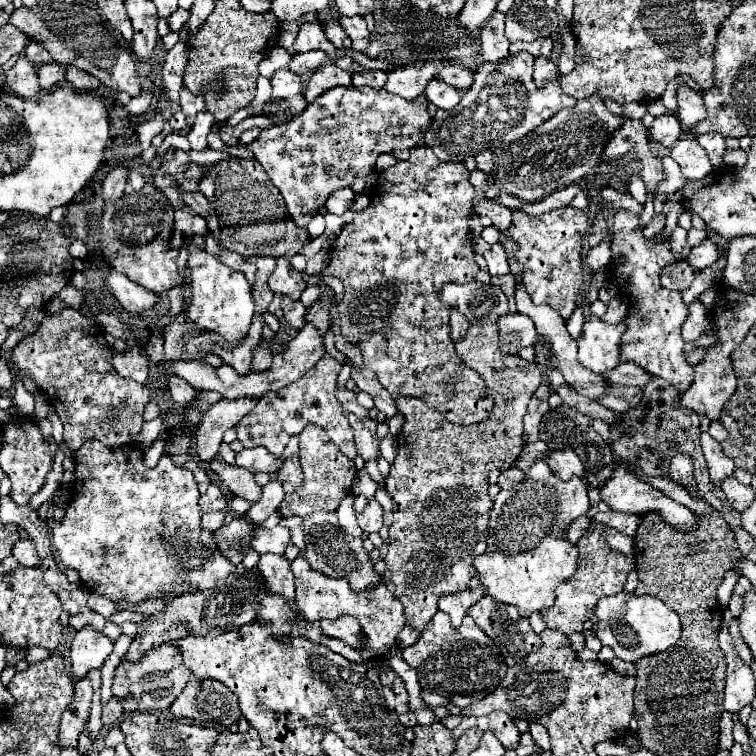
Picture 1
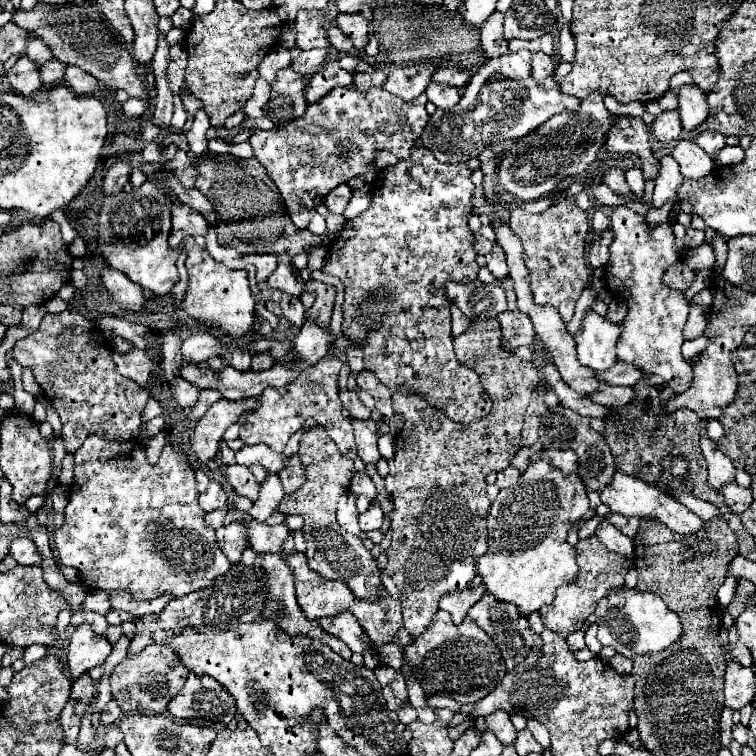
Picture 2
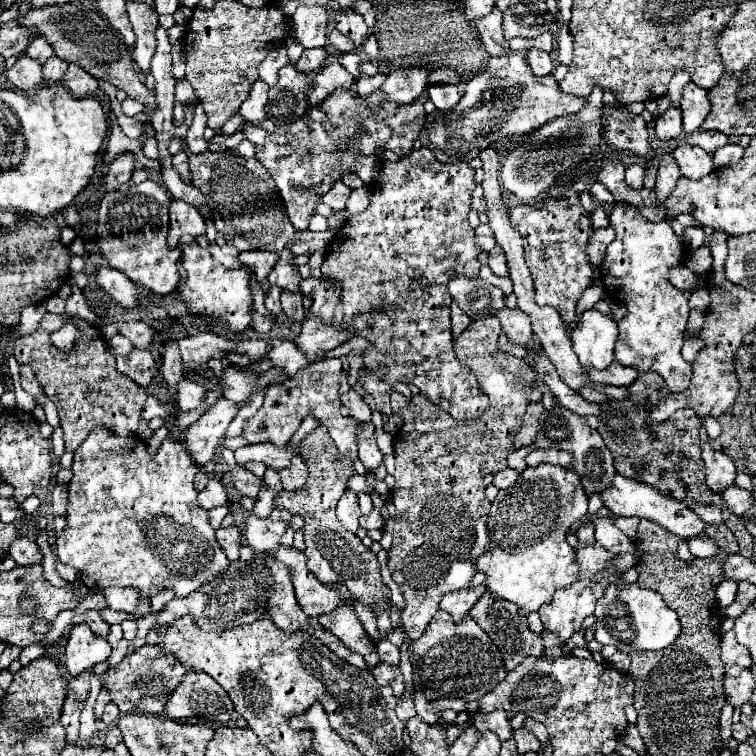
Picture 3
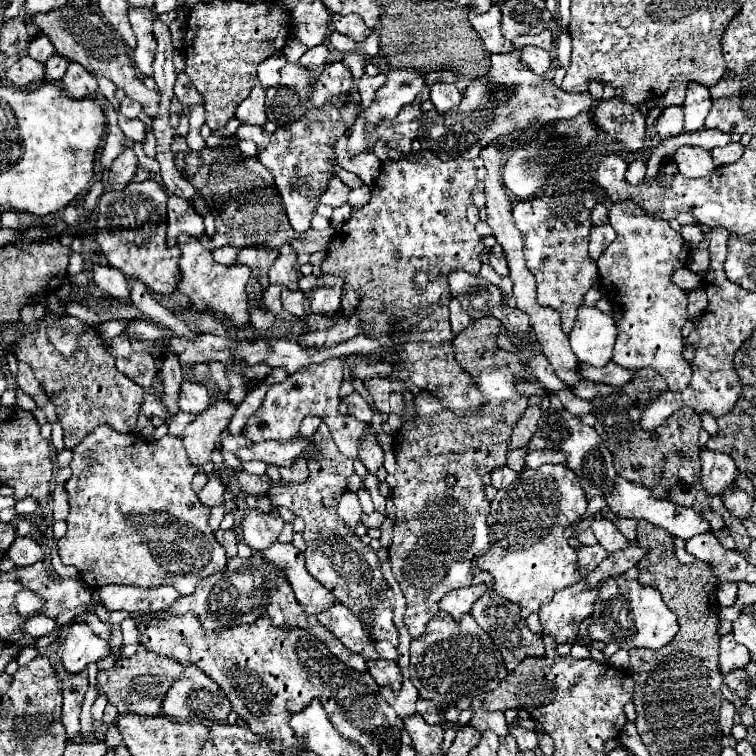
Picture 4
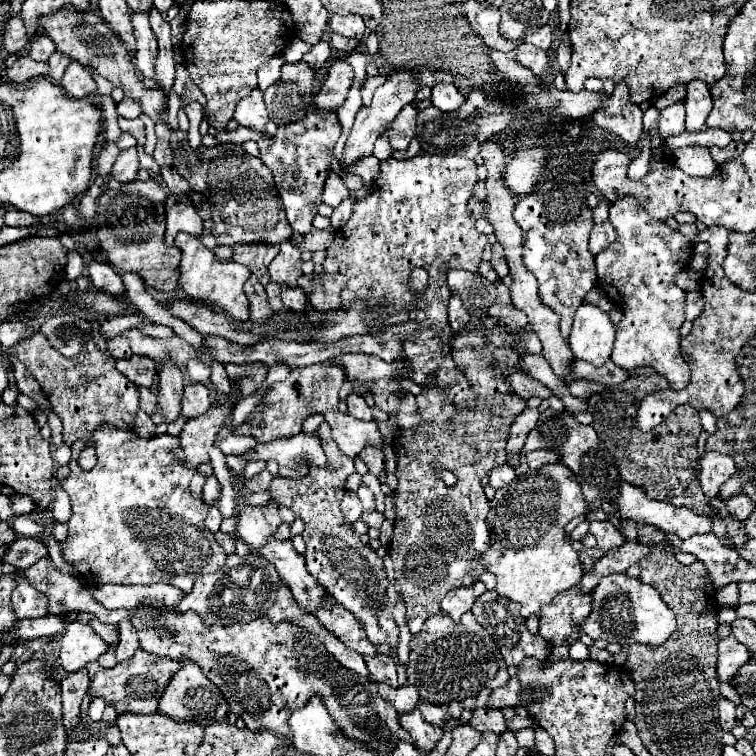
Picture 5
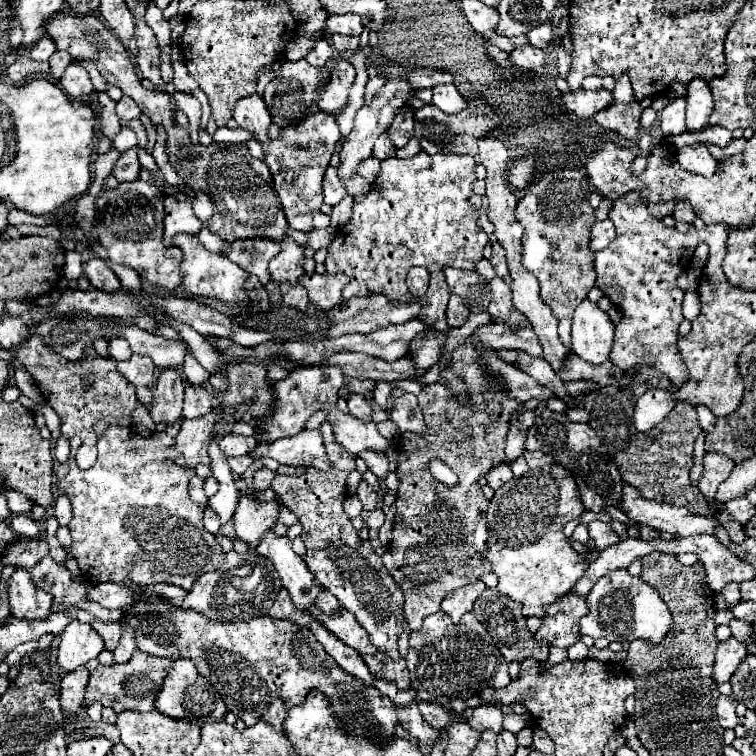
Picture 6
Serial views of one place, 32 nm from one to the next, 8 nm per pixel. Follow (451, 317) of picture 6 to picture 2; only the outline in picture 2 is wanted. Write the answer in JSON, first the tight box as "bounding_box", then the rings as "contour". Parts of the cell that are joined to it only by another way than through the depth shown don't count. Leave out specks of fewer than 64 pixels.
{"bounding_box":[450,304,470,338],"contour":[[[452,304],[450,310],[452,310],[452,336],[456,338],[470,326],[470,320],[468,316],[464,316],[464,312],[456,304]]]}

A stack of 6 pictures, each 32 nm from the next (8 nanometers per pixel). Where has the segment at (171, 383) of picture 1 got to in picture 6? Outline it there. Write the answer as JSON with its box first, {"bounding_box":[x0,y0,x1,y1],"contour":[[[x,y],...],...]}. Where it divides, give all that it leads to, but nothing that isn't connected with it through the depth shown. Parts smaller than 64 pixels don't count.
{"bounding_box":[184,386,212,418],"contour":[[[186,386],[184,418],[200,418],[212,410],[212,398],[202,386]]]}

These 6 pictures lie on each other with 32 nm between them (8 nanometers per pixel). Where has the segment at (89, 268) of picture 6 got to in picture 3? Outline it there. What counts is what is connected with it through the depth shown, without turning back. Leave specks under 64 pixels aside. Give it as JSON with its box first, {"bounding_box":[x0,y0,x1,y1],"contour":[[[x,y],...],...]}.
{"bounding_box":[96,268,136,308],"contour":[[[98,268],[98,272],[96,272],[96,284],[100,288],[104,288],[118,304],[122,304],[126,308],[136,306],[136,300],[134,300],[136,288],[134,288],[132,280],[128,280],[128,276],[122,274],[120,270]]]}

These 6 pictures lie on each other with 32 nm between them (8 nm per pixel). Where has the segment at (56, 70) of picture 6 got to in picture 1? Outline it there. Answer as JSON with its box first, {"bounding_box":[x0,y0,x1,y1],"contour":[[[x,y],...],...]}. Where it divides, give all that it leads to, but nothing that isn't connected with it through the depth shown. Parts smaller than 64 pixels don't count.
{"bounding_box":[38,62,66,90],"contour":[[[50,62],[38,68],[38,80],[40,80],[40,88],[42,90],[52,90],[54,86],[64,82],[64,72],[66,66],[58,64],[58,62]]]}

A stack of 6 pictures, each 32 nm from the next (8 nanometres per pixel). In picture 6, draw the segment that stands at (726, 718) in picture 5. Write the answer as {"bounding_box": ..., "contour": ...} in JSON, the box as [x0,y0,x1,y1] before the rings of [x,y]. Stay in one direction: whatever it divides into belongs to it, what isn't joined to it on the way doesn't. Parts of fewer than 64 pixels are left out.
{"bounding_box":[716,696,738,728],"contour":[[[720,696],[716,704],[716,716],[722,728],[734,728],[738,724],[736,716],[736,702],[730,696]]]}

